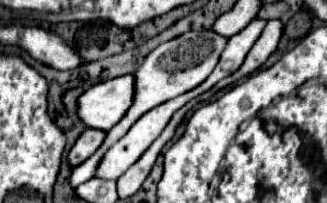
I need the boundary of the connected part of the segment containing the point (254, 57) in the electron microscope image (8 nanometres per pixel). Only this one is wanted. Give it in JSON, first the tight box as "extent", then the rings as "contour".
{"extent":[209,20,283,94],"contour":[[[269,20],[269,22],[265,24],[265,28],[263,28],[259,40],[257,40],[257,42],[253,44],[253,48],[249,50],[249,54],[247,54],[243,66],[241,66],[235,74],[231,74],[231,76],[219,80],[219,82],[209,90],[209,94],[215,94],[217,90],[221,90],[221,88],[225,88],[225,86],[229,86],[229,84],[235,84],[237,80],[241,80],[241,78],[249,76],[251,72],[255,72],[255,70],[275,52],[277,44],[279,44],[279,40],[281,40],[281,34],[283,34],[283,24],[281,24],[279,20]]]}

